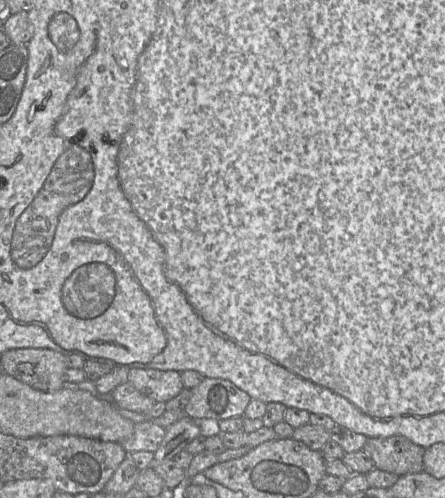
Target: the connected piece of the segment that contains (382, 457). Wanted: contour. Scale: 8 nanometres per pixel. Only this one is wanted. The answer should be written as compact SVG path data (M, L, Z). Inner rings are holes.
M404 436L368 438L363 450L379 470L399 477L423 471L425 448Z

